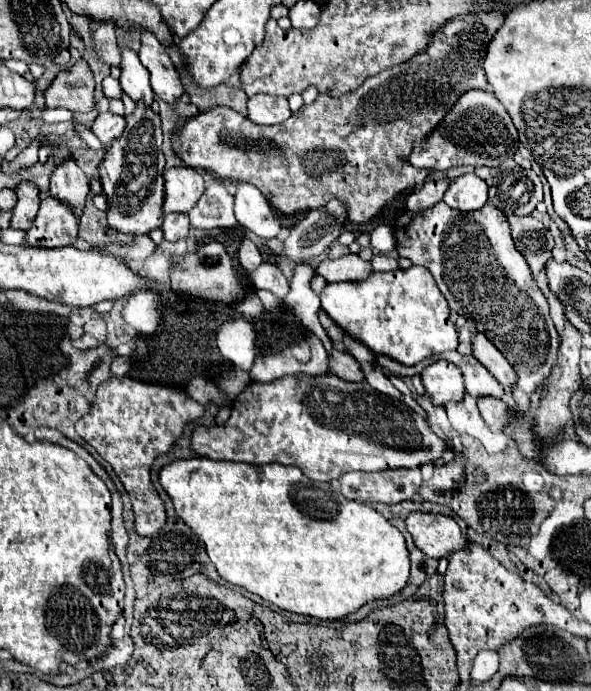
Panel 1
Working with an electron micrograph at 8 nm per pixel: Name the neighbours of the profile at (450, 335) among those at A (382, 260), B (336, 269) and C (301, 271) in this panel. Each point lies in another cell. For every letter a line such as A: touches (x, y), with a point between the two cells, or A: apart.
A: touches (386, 270)
B: touches (351, 280)
C: touches (319, 301)

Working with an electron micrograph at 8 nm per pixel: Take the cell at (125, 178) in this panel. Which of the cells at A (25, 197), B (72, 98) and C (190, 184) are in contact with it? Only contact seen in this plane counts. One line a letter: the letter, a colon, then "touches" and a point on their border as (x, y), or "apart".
A: apart
B: apart
C: touches (163, 192)

